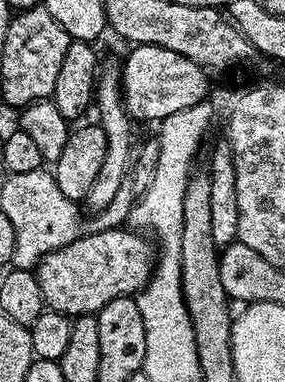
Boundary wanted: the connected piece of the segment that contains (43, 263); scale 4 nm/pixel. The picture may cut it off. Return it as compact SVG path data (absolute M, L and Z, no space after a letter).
M129 230L82 233L76 241L64 245L64 249L45 255L38 263L36 274L47 308L71 317L93 315L116 297L137 296L150 279L156 247L145 234Z

